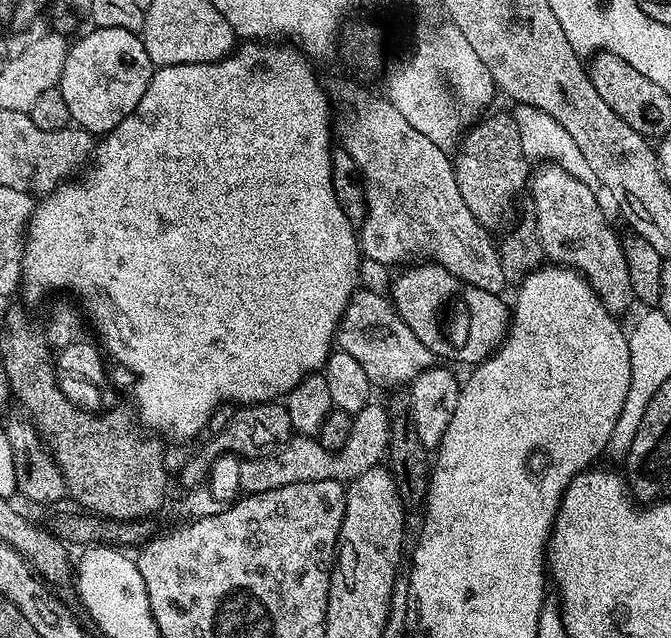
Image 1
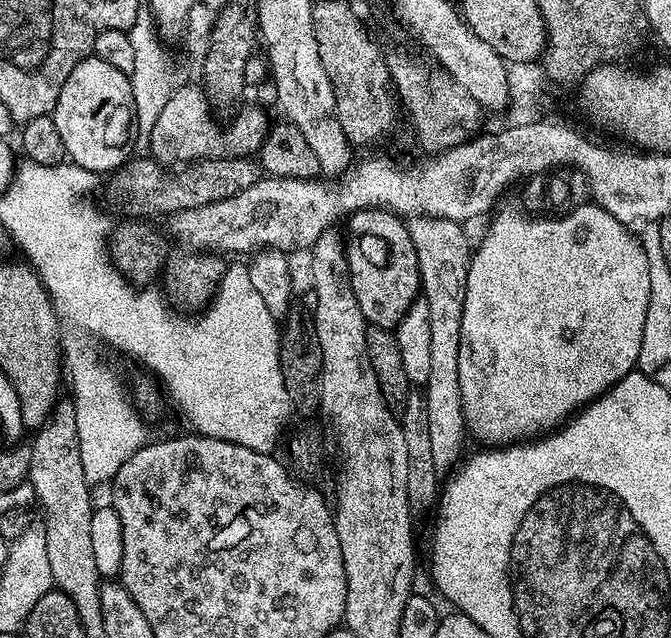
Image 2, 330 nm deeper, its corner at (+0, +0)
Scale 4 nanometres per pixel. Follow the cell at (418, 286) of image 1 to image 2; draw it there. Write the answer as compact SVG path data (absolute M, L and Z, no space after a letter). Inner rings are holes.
M363 208L347 217L352 233L346 236L348 281L362 306L369 325L395 329L400 319L421 295L418 254L408 233L408 225L397 213L379 208Z

